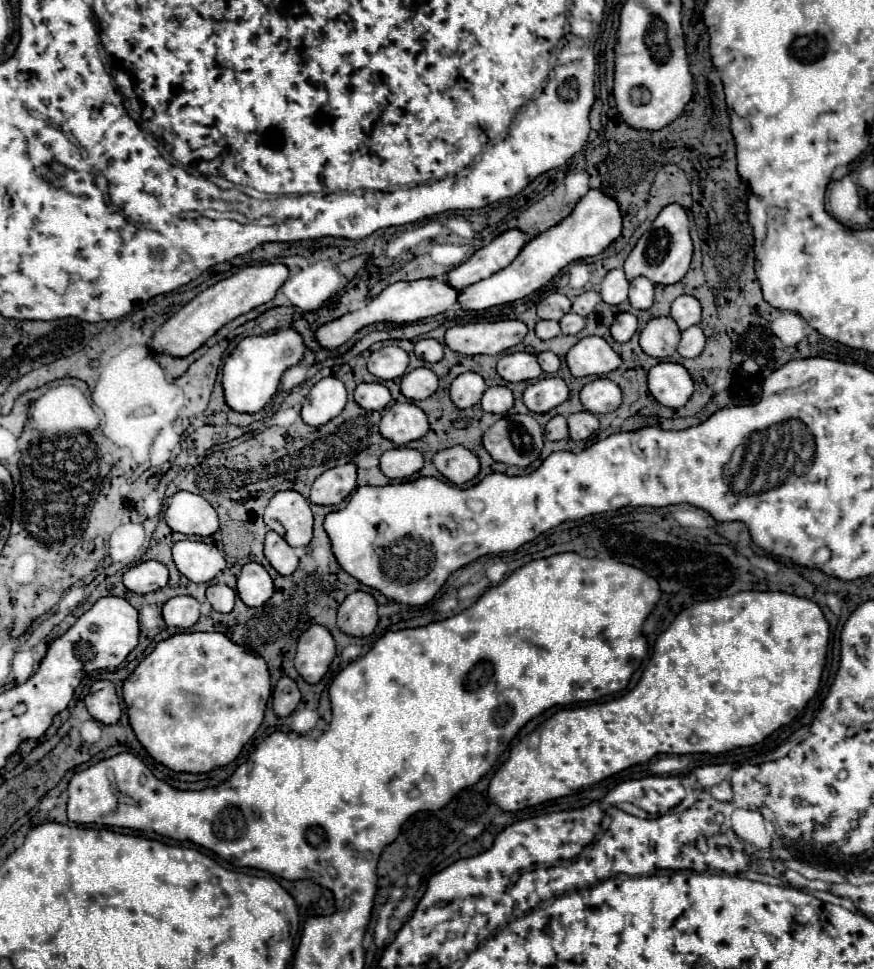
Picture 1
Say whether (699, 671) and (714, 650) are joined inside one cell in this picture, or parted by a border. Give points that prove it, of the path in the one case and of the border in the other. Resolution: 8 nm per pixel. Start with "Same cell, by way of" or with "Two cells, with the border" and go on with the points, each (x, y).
Same cell, by way of (703, 658)

